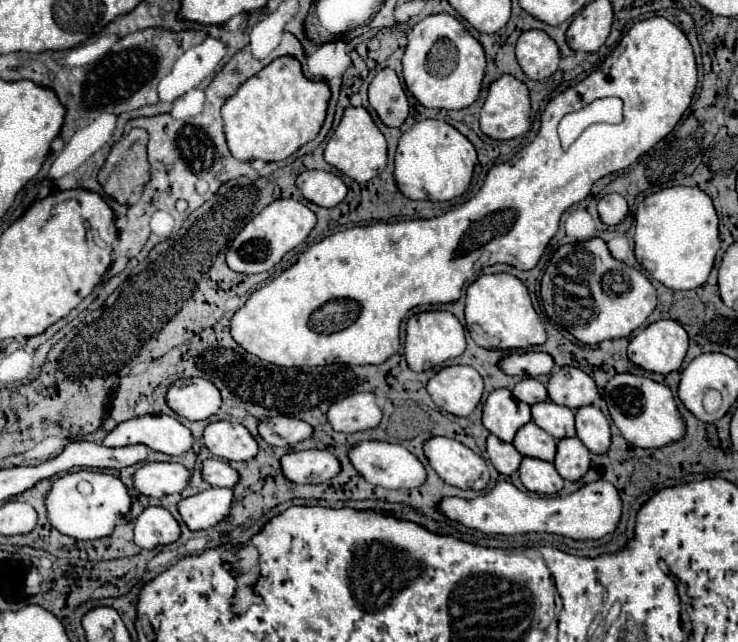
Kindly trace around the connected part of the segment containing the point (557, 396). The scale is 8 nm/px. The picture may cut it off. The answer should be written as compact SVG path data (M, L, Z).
M560 367L548 379L548 397L564 407L578 409L580 405L592 405L598 397L596 383L578 367Z

